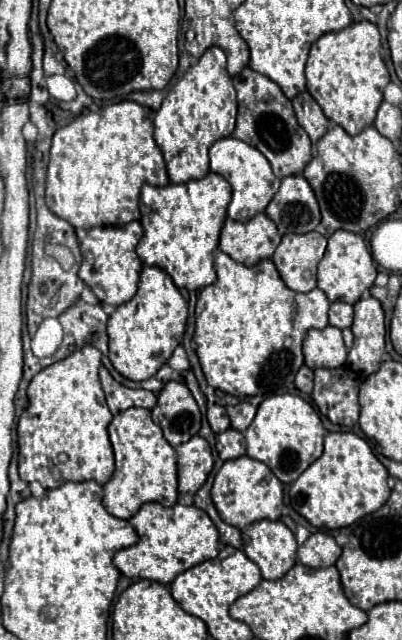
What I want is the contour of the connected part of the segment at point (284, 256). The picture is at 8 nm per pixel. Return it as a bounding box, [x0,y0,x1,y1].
[271,231,327,293]

